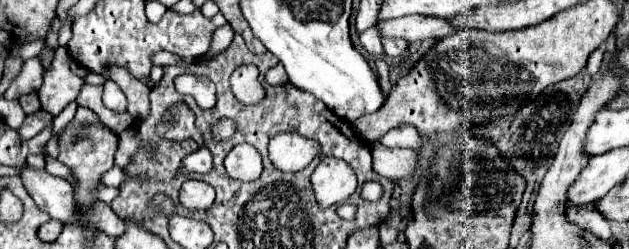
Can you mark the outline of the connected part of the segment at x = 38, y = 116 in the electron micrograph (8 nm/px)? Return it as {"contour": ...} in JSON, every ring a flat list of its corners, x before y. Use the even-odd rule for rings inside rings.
{"contour":[[40,109,40,111,36,111,36,113,26,115,22,127,16,129,16,131,18,131,20,139,32,139,34,135,38,135,44,127,52,127,52,121,54,121,54,115,50,115,48,111]]}

